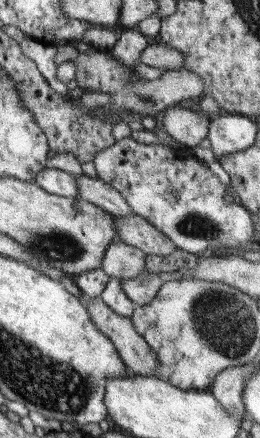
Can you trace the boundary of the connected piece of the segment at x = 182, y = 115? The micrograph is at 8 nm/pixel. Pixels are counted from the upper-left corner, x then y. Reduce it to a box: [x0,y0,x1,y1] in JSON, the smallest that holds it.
[159,105,209,151]

